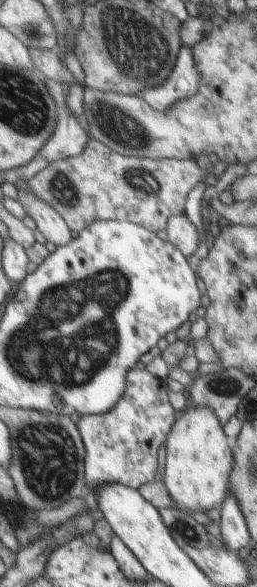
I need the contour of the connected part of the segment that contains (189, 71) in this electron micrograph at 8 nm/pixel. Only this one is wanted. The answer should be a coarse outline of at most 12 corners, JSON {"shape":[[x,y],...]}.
{"shape":[[181,47],[160,85],[139,90],[150,107],[164,111],[191,96],[200,74],[192,47]]}

